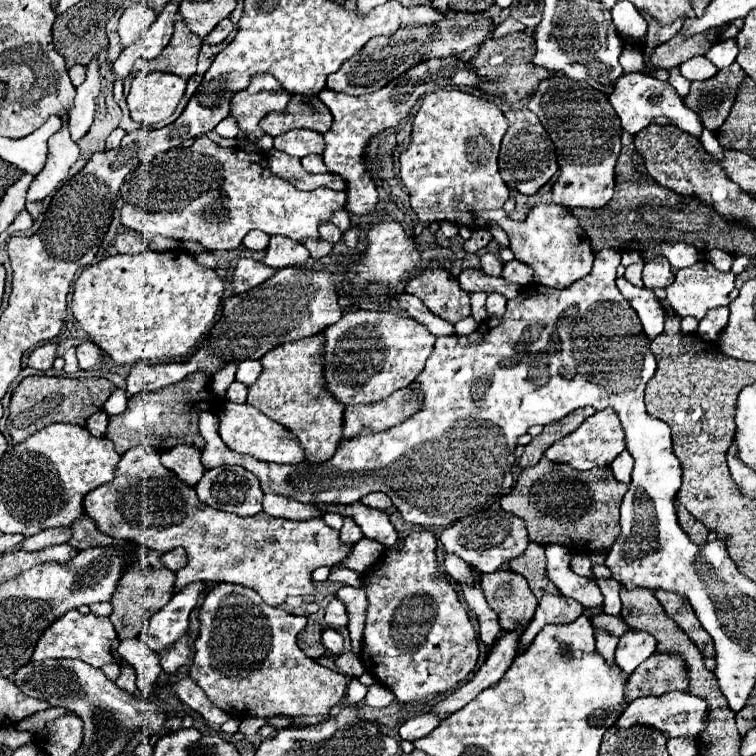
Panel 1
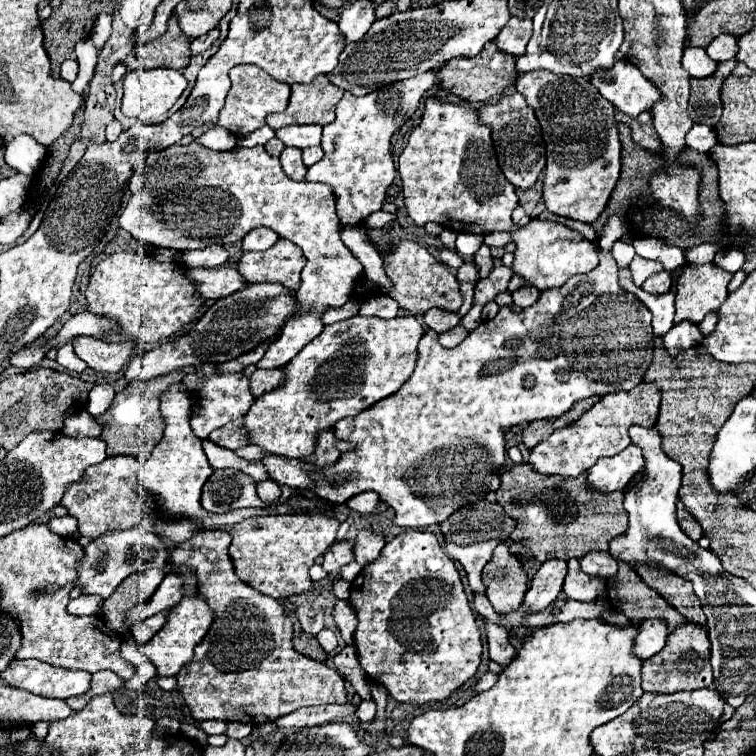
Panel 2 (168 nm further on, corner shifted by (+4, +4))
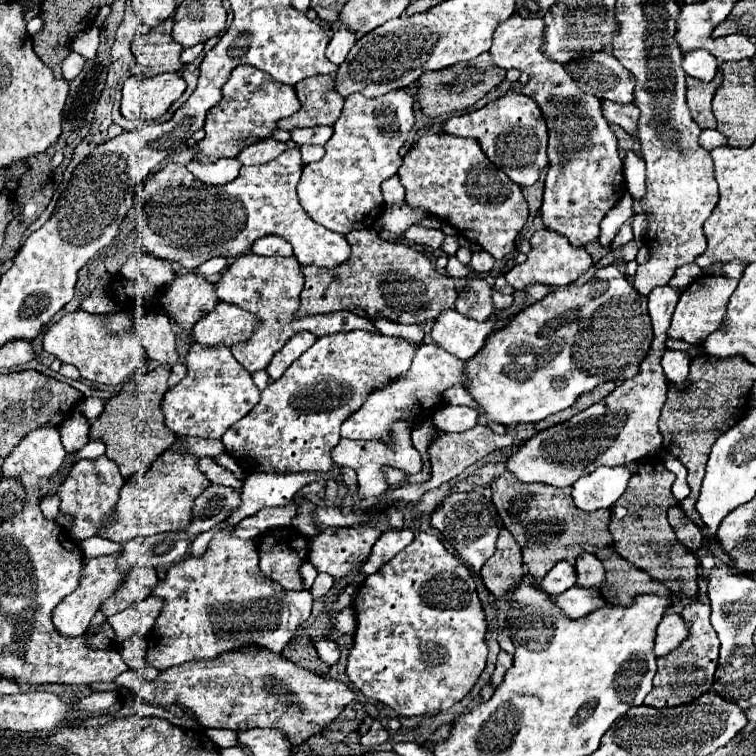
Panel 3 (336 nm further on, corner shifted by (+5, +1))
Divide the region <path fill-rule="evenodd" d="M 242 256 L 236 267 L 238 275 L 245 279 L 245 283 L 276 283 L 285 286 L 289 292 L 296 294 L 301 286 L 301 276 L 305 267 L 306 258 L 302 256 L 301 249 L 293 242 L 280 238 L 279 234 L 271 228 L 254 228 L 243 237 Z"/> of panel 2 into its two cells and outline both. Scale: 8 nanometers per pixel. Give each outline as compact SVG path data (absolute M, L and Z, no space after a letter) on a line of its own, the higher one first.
M254 228L241 241L243 251L263 251L274 246L280 240L279 234L271 228Z
M280 238L274 246L263 251L243 251L236 267L245 283L276 283L296 294L306 258L293 242Z

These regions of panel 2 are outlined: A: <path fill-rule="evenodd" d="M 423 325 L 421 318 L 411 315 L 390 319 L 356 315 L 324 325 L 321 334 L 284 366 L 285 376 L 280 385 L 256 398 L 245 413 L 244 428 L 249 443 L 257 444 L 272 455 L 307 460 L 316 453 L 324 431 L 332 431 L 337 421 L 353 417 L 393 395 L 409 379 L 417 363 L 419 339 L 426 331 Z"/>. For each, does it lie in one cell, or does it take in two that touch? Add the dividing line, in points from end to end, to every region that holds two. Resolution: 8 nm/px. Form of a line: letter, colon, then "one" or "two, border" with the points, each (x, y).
A: one

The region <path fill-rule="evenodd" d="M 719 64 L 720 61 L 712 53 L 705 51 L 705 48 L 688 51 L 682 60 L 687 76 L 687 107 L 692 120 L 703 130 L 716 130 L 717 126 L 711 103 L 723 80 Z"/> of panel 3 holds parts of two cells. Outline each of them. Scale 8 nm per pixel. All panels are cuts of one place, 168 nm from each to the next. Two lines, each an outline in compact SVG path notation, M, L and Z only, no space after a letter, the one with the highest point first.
M705 48L688 51L682 60L686 76L694 77L699 81L710 81L715 77L719 70L719 64L720 61L716 60L712 53L705 51Z
M717 70L716 76L710 81L699 81L690 76L685 79L687 85L687 107L692 120L703 130L716 130L717 122L712 112L711 103L718 87L722 84L722 80L723 74L721 70Z

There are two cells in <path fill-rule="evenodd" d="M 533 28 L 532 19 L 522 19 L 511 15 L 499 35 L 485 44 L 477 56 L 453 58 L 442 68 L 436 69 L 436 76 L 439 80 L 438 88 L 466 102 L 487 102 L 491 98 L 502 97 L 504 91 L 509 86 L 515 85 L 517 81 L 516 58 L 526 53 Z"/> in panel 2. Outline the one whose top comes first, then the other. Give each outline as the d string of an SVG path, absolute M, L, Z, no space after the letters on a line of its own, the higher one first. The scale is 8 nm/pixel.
M511 15L499 35L494 38L495 45L501 52L511 54L515 59L520 58L526 53L533 28L532 19L522 19Z
M494 40L485 44L483 50L473 58L458 57L446 62L442 68L436 69L439 80L438 88L457 96L466 102L487 102L491 98L502 97L504 91L517 81L516 59L511 54L501 52Z

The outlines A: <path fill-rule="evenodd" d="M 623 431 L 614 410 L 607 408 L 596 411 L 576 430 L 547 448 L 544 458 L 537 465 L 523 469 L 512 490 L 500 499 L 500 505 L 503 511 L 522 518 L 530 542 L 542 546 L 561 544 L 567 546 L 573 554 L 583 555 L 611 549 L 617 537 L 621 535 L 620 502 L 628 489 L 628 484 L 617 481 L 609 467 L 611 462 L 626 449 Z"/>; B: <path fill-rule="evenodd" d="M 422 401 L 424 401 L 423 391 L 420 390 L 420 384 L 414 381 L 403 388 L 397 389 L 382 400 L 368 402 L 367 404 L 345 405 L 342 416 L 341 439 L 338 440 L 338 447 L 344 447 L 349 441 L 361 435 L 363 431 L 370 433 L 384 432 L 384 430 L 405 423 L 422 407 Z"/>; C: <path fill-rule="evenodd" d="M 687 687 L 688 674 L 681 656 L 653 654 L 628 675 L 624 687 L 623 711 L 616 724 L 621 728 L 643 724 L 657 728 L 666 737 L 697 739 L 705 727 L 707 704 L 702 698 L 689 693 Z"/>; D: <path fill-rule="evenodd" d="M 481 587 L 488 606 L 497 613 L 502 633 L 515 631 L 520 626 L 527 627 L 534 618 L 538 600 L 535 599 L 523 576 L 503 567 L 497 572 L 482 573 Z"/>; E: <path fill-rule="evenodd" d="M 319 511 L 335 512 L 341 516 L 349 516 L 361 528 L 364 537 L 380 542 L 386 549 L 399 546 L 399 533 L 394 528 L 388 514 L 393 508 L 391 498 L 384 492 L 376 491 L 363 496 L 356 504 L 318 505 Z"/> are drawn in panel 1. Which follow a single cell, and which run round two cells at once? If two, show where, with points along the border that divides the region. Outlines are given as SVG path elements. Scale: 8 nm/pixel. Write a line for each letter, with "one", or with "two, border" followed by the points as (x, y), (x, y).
A: two, border (544, 458), (568, 463), (572, 467), (581, 470), (606, 464), (608, 466)
B: one
C: two, border (686, 691), (673, 690), (667, 691), (662, 695), (636, 697), (623, 708)
D: one
E: two, border (359, 501), (373, 508), (387, 511)

